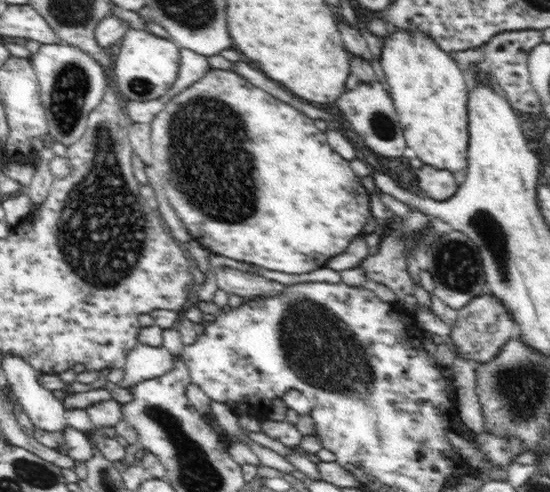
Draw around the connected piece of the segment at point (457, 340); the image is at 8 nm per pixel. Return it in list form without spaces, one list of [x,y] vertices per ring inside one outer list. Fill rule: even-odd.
[[[491,292],[475,296],[464,308],[457,309],[457,318],[451,327],[451,338],[456,346],[456,354],[472,363],[492,360],[504,343],[514,337],[520,337],[520,325],[512,319],[504,303]]]

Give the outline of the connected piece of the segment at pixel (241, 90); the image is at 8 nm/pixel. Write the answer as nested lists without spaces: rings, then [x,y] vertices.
[[[210,69],[198,82],[191,84],[186,90],[174,96],[172,100],[166,102],[166,106],[158,116],[154,116],[151,123],[152,128],[152,152],[154,152],[154,170],[166,178],[164,190],[168,194],[168,202],[174,206],[176,214],[180,220],[186,224],[190,234],[208,250],[214,254],[239,260],[240,262],[252,262],[262,268],[272,268],[278,272],[286,274],[304,274],[310,270],[318,270],[328,258],[336,256],[346,250],[352,238],[364,235],[364,226],[369,217],[370,211],[369,193],[362,186],[361,178],[350,169],[349,161],[338,156],[326,142],[326,133],[320,132],[316,124],[308,118],[302,116],[296,108],[276,100],[274,96],[268,96],[268,92],[252,86],[248,80],[232,70]]]

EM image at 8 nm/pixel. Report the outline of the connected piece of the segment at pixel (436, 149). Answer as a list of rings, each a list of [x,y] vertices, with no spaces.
[[[391,28],[378,56],[388,82],[388,93],[404,133],[409,154],[423,165],[450,169],[452,173],[468,168],[468,86],[457,62],[441,49],[430,35],[420,31]]]

